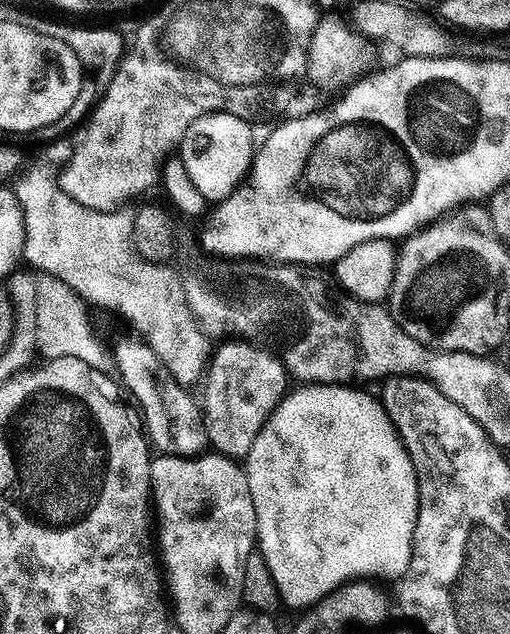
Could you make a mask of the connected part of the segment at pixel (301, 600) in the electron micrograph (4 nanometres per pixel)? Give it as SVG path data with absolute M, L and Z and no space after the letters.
M315 383L287 390L244 460L256 509L256 550L264 557L279 600L297 609L313 606L352 579L401 580L410 564L418 516L414 466L381 402L353 387Z

